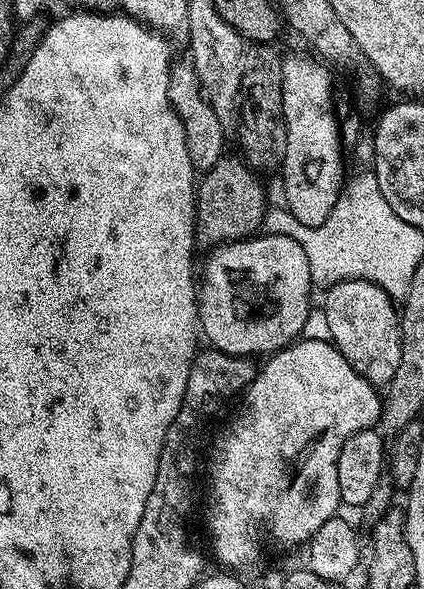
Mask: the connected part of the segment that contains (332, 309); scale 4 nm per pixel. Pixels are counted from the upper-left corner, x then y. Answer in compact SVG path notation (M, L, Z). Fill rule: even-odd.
M363 279L332 283L324 294L323 318L332 345L363 379L374 386L386 386L401 360L399 312L394 299L379 285Z

